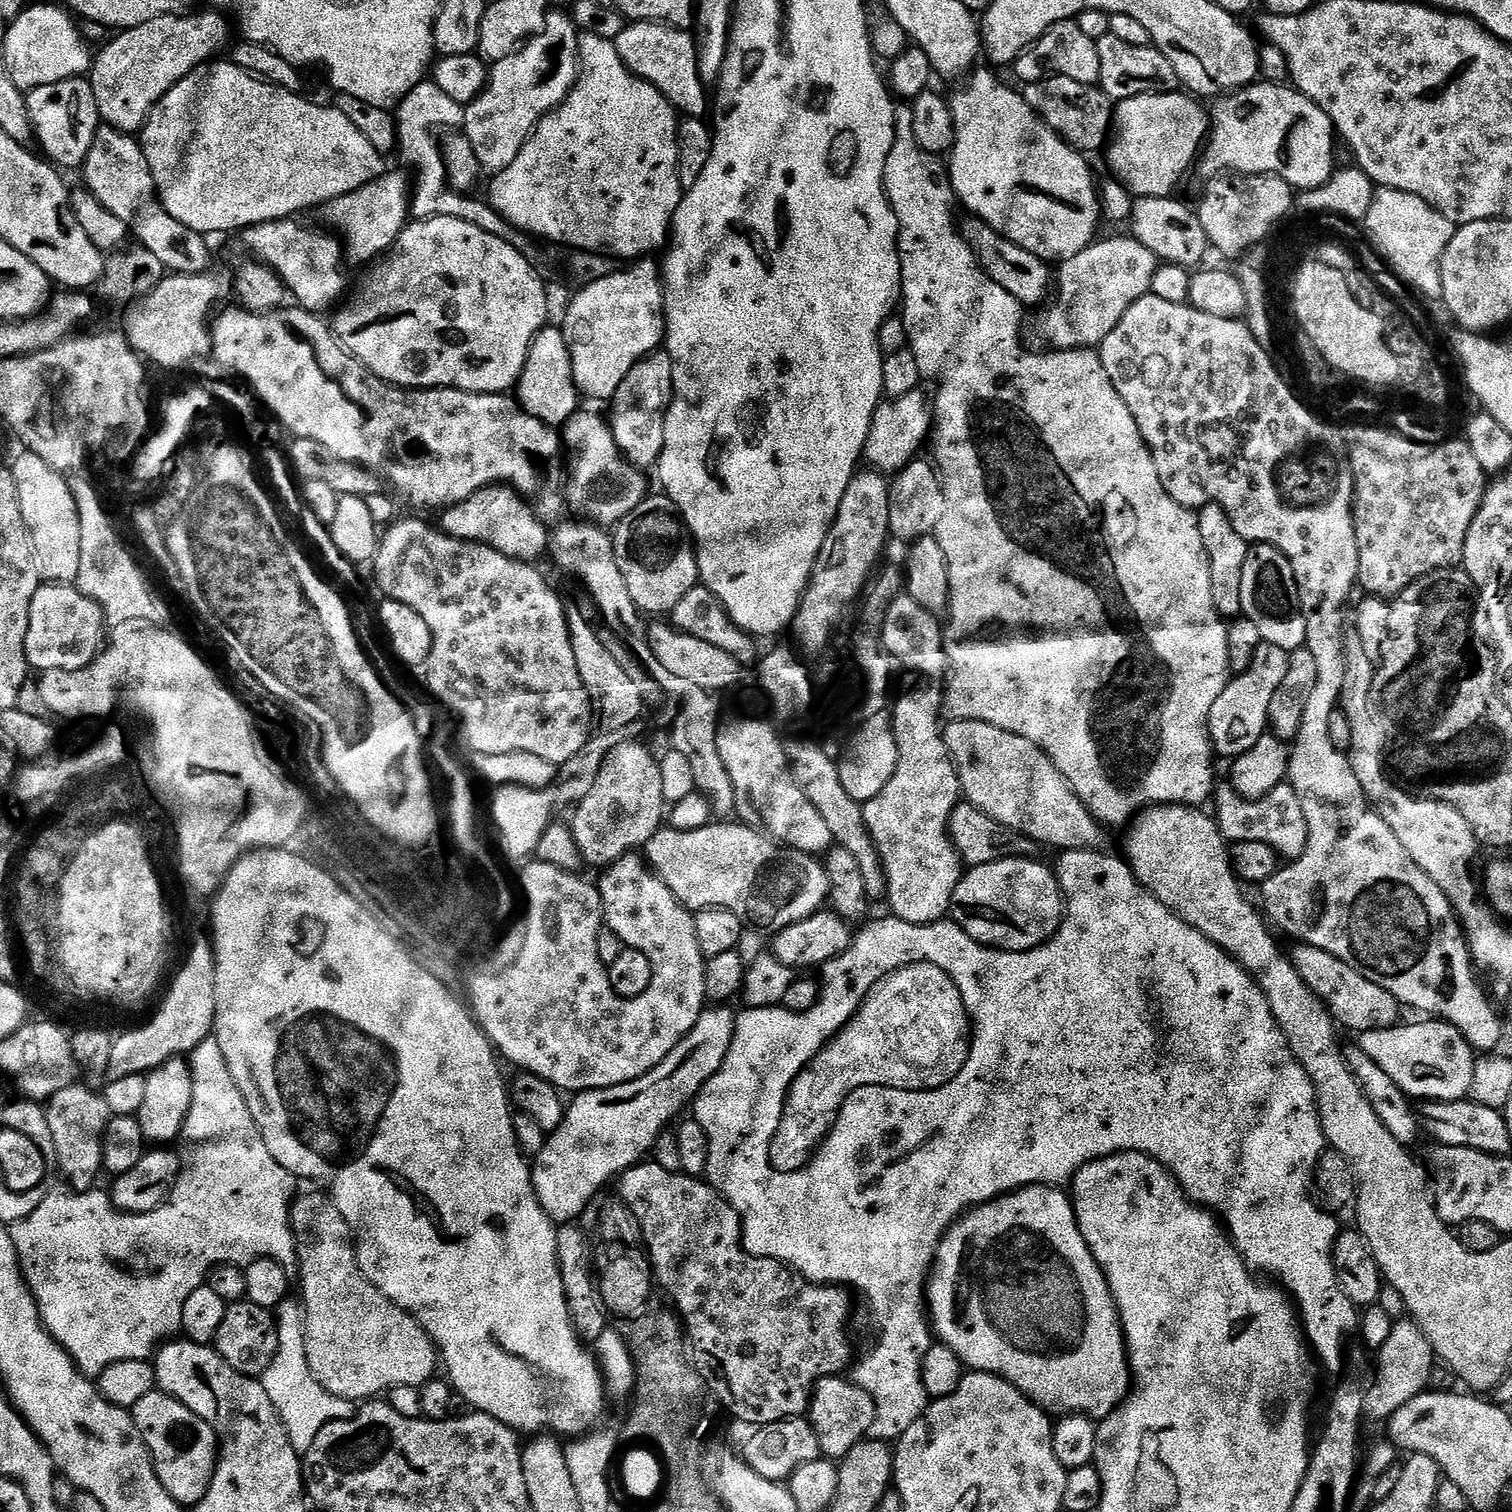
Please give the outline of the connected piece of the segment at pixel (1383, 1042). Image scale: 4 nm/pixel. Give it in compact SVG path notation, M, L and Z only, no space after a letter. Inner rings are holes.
M1439 1018L1425 1021L1425 1024L1400 1022L1391 1028L1361 1032L1358 1047L1366 1050L1366 1054L1370 1054L1370 1058L1374 1058L1374 1062L1378 1062L1378 1066L1382 1066L1390 1078L1394 1078L1394 1082L1409 1098L1420 1102L1465 1099L1474 1082L1477 1053L1452 1024Z

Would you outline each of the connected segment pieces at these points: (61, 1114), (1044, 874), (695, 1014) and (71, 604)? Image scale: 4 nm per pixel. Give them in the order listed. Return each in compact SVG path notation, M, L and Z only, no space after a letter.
M77 1082L59 1090L46 1104L50 1134L53 1135L56 1151L55 1167L60 1167L61 1174L73 1184L69 1185L80 1194L87 1193L87 1188L94 1187L100 1172L105 1171L104 1136L113 1117L105 1097L99 1091L96 1093L83 1088L82 1084Z
M1005 858L986 866L968 868L954 890L950 909L951 919L963 932L970 934L970 938L1006 952L1028 952L1031 948L1047 944L1060 929L1060 922L1065 915L1066 901L1057 873L1039 864L1036 858Z
M629 854L609 864L603 869L601 880L598 880L598 891L600 894L600 903L602 905L603 915L606 917L606 924L611 931L618 934L618 938L625 946L636 948L642 954L646 954L646 958L650 958L650 966L652 967L652 981L650 986L638 998L632 1000L632 1016L636 1016L636 1028L632 1028L632 1032L628 1032L628 1048L592 1048L592 1044L588 1044L588 1040L580 1040L580 1032L576 1032L576 1020L572 1020L572 1016L568 1016L568 1012L564 1012L564 1020L560 1020L560 1024L564 1024L564 1028L560 1028L560 1089L565 1093L579 1094L589 1092L592 1088L609 1088L610 1086L618 1086L622 1082L630 1082L636 1080L642 1074L649 1072L654 1066L658 1066L658 1062L662 1062L670 1054L670 1050L674 1050L674 1046L678 1046L678 1042L682 1042L682 1038L686 1038L686 1034L690 1034L690 1030L694 1030L694 1026L698 1022L698 1018L704 1013L706 1001L708 1000L708 991L706 990L706 970L708 965L704 951L700 948L700 943L696 937L696 921L690 915L689 909L685 908L675 894L664 885L663 880L652 871L651 867L643 859L639 860L639 855Z
M64 582L41 583L30 606L30 626L24 647L29 665L35 671L37 668L40 674L84 668L100 655L106 640L104 630L106 623L103 610L75 586Z

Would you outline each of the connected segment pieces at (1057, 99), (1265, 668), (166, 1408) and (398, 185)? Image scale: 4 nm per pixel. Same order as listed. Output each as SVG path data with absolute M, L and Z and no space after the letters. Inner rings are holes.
M1049 76L1036 84L1027 85L1022 95L1028 105L1036 111L1037 116L1045 124L1051 126L1076 151L1092 154L1095 148L1105 147L1104 104L1106 105L1106 97L1099 87L1074 82L1074 78Z
M1260 642L1257 645L1248 669L1241 676L1240 673L1233 675L1226 690L1218 694L1214 710L1210 710L1208 736L1221 757L1235 758L1246 754L1246 750L1253 748L1269 731L1270 701L1274 698L1274 690L1282 686L1282 678L1288 673L1289 652L1273 644Z
M159 1390L146 1394L146 1398L142 1398L142 1402L134 1405L130 1411L150 1450L162 1486L166 1486L166 1490L181 1506L199 1504L212 1485L212 1476L216 1473L216 1431L182 1401Z
M397 171L388 172L385 176L377 175L368 184L362 184L360 188L348 191L344 196L323 205L325 222L334 231L340 232L339 239L346 249L347 259L349 256L356 264L383 257L400 237L405 224L409 223L410 180L403 171Z

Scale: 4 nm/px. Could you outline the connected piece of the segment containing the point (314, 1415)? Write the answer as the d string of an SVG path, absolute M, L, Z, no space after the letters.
M280 1360L280 1368L276 1368L276 1372L268 1369L264 1372L262 1383L266 1394L270 1394L272 1403L276 1405L294 1450L303 1454L314 1446L314 1438L318 1438L322 1426L335 1420L349 1420L356 1415L358 1408L353 1401L338 1398L325 1388L316 1388L316 1384L300 1384L300 1376L296 1376L296 1384L292 1384L292 1380L288 1380L288 1372L292 1372L292 1360Z

